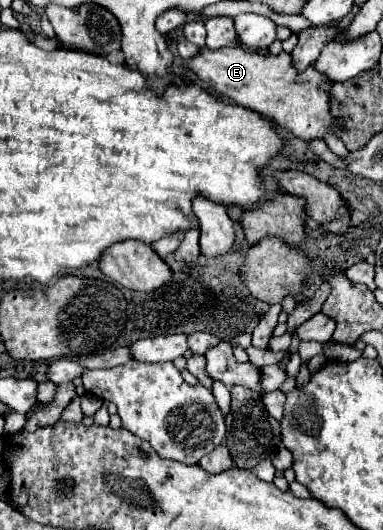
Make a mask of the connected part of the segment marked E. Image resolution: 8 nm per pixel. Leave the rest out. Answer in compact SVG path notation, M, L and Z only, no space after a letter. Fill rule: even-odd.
M239 46L219 50L201 48L197 56L183 60L183 66L187 66L199 80L207 82L219 96L269 118L277 128L287 130L295 138L311 140L323 138L323 134L333 134L333 118L329 116L327 100L331 80L311 66L305 72L297 74L287 52L281 52L277 56L261 56Z

